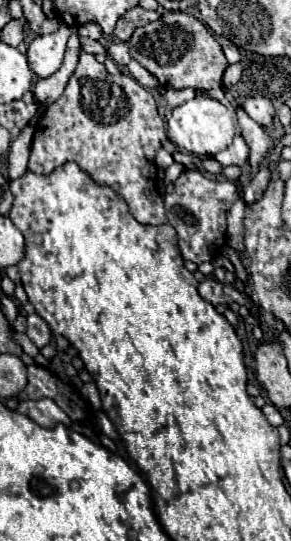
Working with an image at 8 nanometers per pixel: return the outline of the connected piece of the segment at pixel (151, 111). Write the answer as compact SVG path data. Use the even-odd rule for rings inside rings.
M82 53L62 97L38 119L28 169L48 175L66 161L76 161L100 185L118 191L140 223L164 225L164 199L158 193L154 157L166 141L166 125L148 89L130 75L110 75L92 53Z

